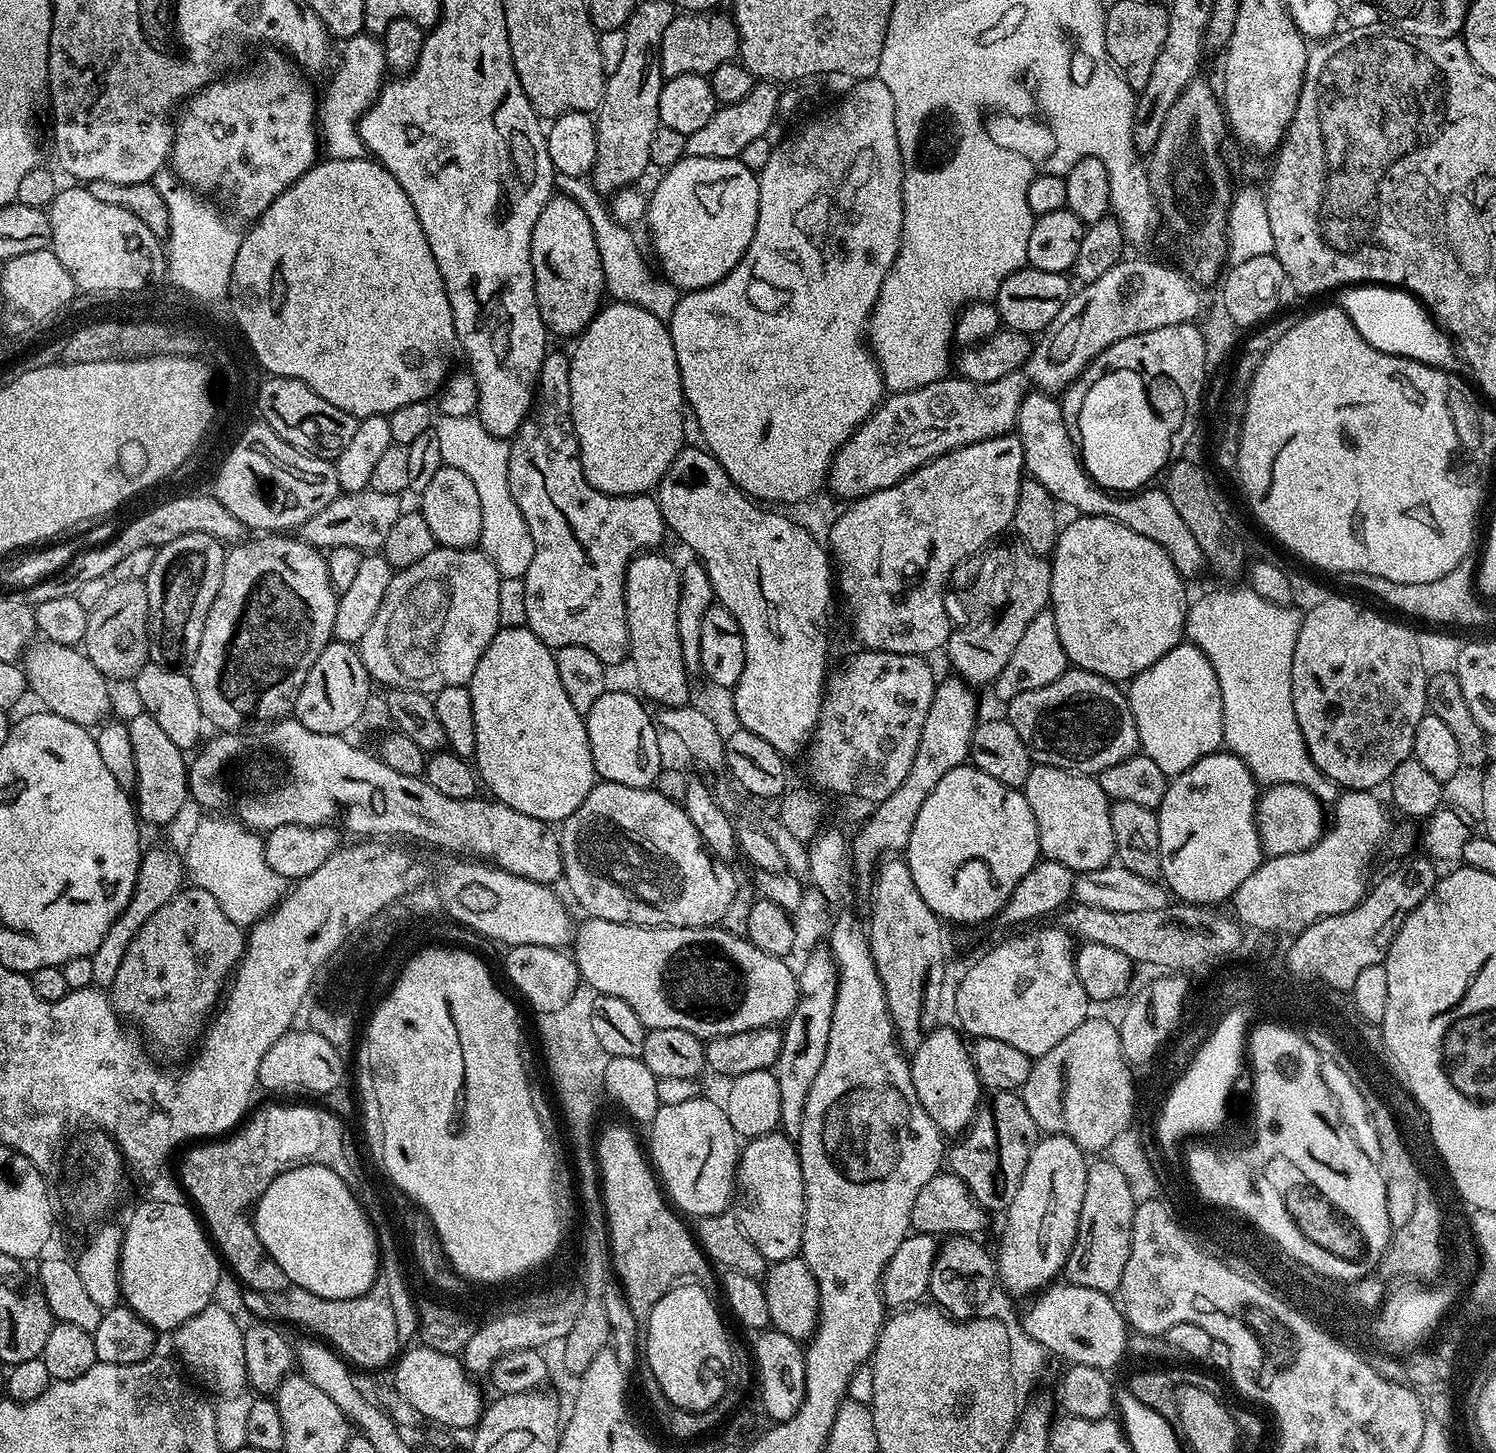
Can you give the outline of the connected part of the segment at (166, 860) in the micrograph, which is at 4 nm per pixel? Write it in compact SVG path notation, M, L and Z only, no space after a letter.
M152 848L143 853L140 858L140 869L138 878L134 886L134 894L130 902L114 918L110 930L106 930L106 938L102 938L102 943L98 945L98 950L94 950L91 956L94 966L93 985L101 990L111 989L114 978L118 978L118 966L122 966L122 958L126 958L126 950L130 950L130 942L134 942L134 934L142 930L142 926L166 902L170 902L186 884L186 869L181 853L171 852L168 848Z

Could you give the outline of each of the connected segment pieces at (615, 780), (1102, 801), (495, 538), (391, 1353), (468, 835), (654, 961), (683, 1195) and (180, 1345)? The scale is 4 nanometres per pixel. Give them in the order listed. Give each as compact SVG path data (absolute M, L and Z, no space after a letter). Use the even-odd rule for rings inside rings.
M635 691L632 692L603 692L598 702L590 706L584 725L588 731L590 754L594 758L596 774L601 781L635 788L650 788L655 785L662 767L661 733L654 723L653 713L644 709L645 701Z
M1033 763L1023 789L1038 826L1040 855L1062 862L1074 874L1105 868L1116 855L1114 830L1110 830L1110 803L1095 775L1067 772L1054 766Z
M472 414L464 417L439 415L434 431L438 434L438 446L441 447L445 467L461 470L478 491L483 528L479 549L492 561L503 579L522 578L533 562L534 542L529 527L510 494L509 441L489 434L479 417Z
M378 1280L371 1290L358 1299L330 1300L316 1298L316 1328L311 1335L327 1341L357 1369L376 1370L389 1364L399 1355L400 1345L396 1340L396 1323L391 1307L388 1286ZM328 1304L328 1312L320 1308Z
M281 718L275 722L269 723L261 732L248 732L241 730L238 732L226 732L216 734L216 737L205 743L203 747L195 753L196 757L191 757L188 766L188 791L193 801L197 800L204 808L216 808L212 810L228 810L224 808L233 808L235 819L239 820L245 828L251 828L252 831L261 834L273 832L278 826L290 826L291 824L301 824L318 828L328 826L333 823L332 819L339 814L340 808L344 811L344 824L353 832L353 837L364 838L360 836L372 836L368 838L396 838L392 836L409 836L412 840L421 840L424 844L433 844L436 848L441 848L444 852L457 852L457 857L471 858L476 862L487 862L489 865L506 870L510 874L518 874L530 882L539 884L555 885L555 880L559 881L564 875L564 863L560 853L560 838L555 831L547 832L545 821L538 818L530 818L530 814L522 814L510 806L497 802L495 799L480 800L473 798L471 800L459 800L458 798L446 798L446 794L438 794L434 786L430 786L428 781L419 776L407 776L398 774L398 770L390 770L386 762L380 759L379 755L363 752L360 748L355 748L343 735L331 736L330 734L318 734L314 730L306 730L295 718Z
M585 919L585 924L575 929L574 932L574 959L576 968L580 971L581 981L590 987L594 993L602 996L613 996L622 998L634 1014L644 1023L645 1029L669 1028L670 1030L686 1030L690 1034L699 1036L701 1040L707 1042L725 1036L726 1034L742 1034L746 1030L758 1030L759 1028L770 1028L787 1021L792 1011L796 1009L796 1003L800 997L800 982L794 968L787 963L787 959L779 956L768 956L758 946L754 946L748 939L742 936L730 934L722 926L711 928L647 928L637 924L623 924L622 922L606 922L605 920Z
M697 1098L674 1106L662 1104L650 1125L650 1160L658 1173L659 1183L667 1199L685 1217L691 1218L729 1211L738 1184L738 1161L742 1151L734 1126L730 1126L730 1118L723 1107L717 1101L715 1104L704 1099Z
M208 1305L206 1310L200 1311L176 1329L172 1339L181 1360L186 1364L191 1374L206 1388L222 1394L221 1396L239 1395L247 1387L247 1370L244 1360L244 1330L236 1322L237 1317L218 1305Z

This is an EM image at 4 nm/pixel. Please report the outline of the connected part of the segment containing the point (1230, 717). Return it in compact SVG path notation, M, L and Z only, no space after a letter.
M1244 586L1244 588L1224 588L1221 592L1212 592L1209 596L1202 597L1197 604L1195 601L1189 607L1186 636L1191 643L1202 650L1202 654L1206 654L1206 658L1214 666L1214 674L1218 678L1218 686L1222 690L1222 718L1224 719L1223 747L1235 754L1235 756L1239 756L1242 763L1252 771L1253 778L1261 785L1293 784L1294 786L1302 786L1306 790L1310 790L1310 794L1314 794L1321 802L1335 802L1342 795L1341 789L1333 780L1326 778L1326 774L1322 774L1322 770L1318 770L1318 766L1314 766L1314 762L1306 750L1306 742L1302 738L1302 730L1298 726L1298 718L1294 714L1294 702L1292 701L1292 663L1294 662L1294 646L1298 642L1298 630L1300 629L1302 619L1301 613L1299 611L1296 613L1294 609L1295 607L1275 604L1266 598L1262 598L1251 586Z

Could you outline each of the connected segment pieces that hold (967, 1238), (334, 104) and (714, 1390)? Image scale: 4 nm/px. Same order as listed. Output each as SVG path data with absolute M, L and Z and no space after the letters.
M968 1234L947 1237L947 1239L939 1245L934 1270L930 1274L928 1291L931 1299L936 1299L933 1300L935 1307L939 1308L941 1312L948 1313L948 1315L957 1322L967 1322L973 1319L973 1317L979 1313L976 1311L991 1298L992 1291L998 1288L998 1273L993 1253L991 1251L988 1253L976 1240L979 1239L973 1238Z
M361 34L351 36L349 40L343 41L344 53L340 56L340 69L332 76L328 84L328 93L322 96L318 104L318 136L322 141L322 152L325 157L333 160L362 160L365 159L366 149L360 137L360 120L365 110L371 104L376 103L376 97L380 95L380 89L386 83L386 75L389 71L388 63L384 57L384 45L375 35Z
M699 1283L669 1287L668 1293L650 1310L648 1368L662 1394L684 1412L710 1411L728 1389L732 1344L716 1304Z

